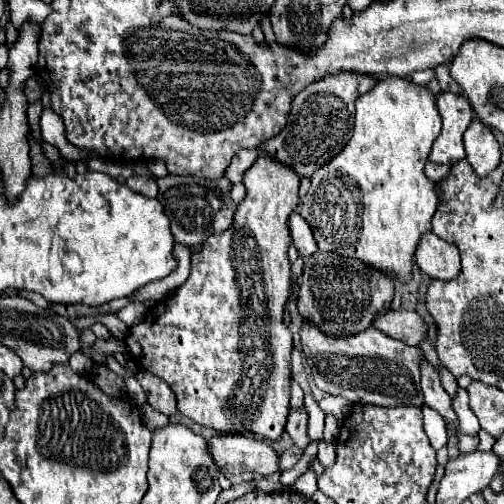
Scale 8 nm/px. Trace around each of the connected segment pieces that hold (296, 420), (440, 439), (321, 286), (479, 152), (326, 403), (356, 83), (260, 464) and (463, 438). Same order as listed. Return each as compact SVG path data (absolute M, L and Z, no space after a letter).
M304 407L300 411L290 409L286 425L288 425L286 433L292 437L294 445L300 447L302 451L306 451L306 447L310 445L310 437L308 437L308 413L306 413L306 409Z
M422 405L422 413L424 413L424 431L426 431L432 447L444 447L446 445L444 419L434 409L430 409L428 405Z
M316 251L304 259L304 273L300 277L298 289L298 311L302 319L318 323L324 335L354 335L354 331L364 331L372 327L372 321L390 309L394 297L394 281L388 275L366 267L364 263L334 253Z
M474 119L464 133L464 147L466 147L466 161L474 167L480 177L486 177L494 167L498 167L502 149L490 131L480 119Z
M326 395L318 402L319 407L324 413L333 413L339 420L343 421L352 409L352 403L340 396Z
M338 71L334 75L326 75L326 79L310 83L294 97L286 127L260 147L262 155L274 157L278 163L292 167L300 177L310 177L336 157L350 141L354 129L354 101L376 83L378 79L374 75L358 75L352 71Z
M212 435L208 451L222 473L240 475L244 471L264 477L278 471L278 455L270 443L244 435Z
M460 435L460 453L466 453L466 451L476 451L480 445L480 439L478 435Z

